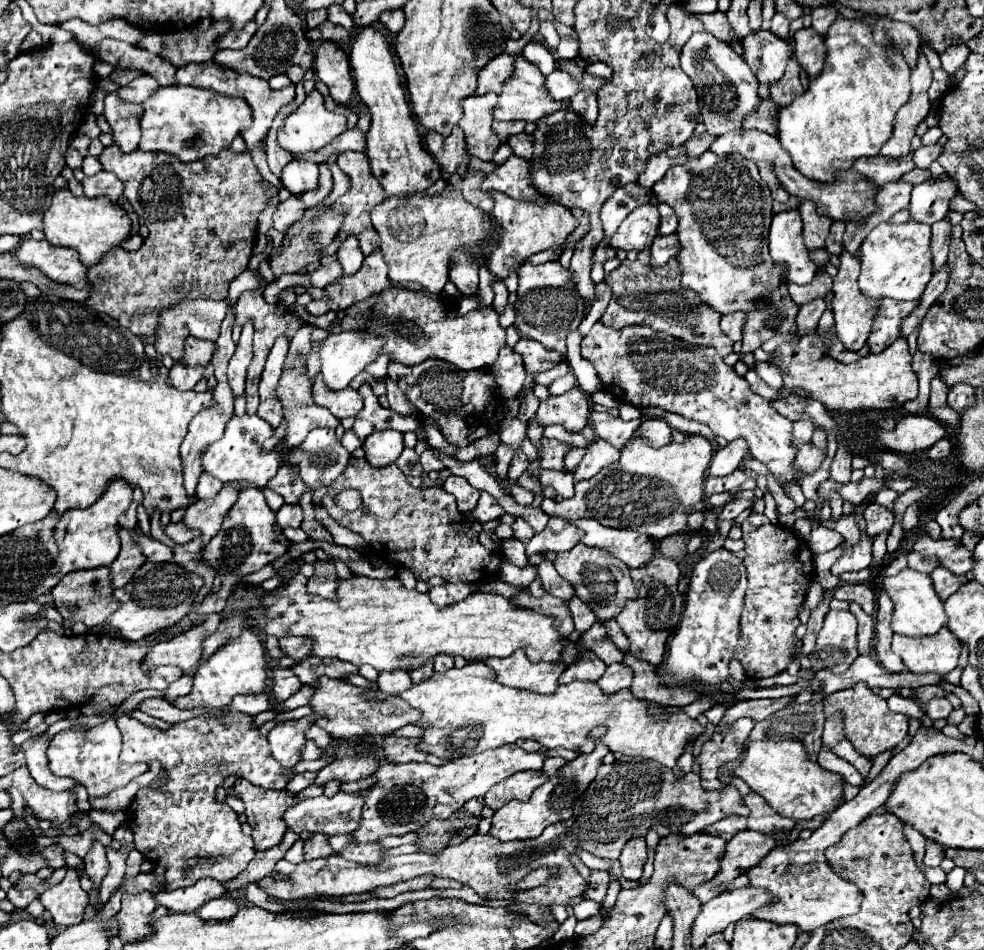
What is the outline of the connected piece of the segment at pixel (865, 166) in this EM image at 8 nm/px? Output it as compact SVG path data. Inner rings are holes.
M886 156L860 158L854 164L854 170L864 174L876 186L884 186L888 182L900 180L912 168L914 168L914 160L902 160L902 158L896 160L896 158L886 158Z

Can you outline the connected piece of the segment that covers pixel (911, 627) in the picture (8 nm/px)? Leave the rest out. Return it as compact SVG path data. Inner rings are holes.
M904 568L896 576L886 576L882 580L882 588L886 594L890 594L890 600L894 602L894 614L892 614L892 630L904 636L932 636L942 626L946 626L948 618L944 612L944 602L938 598L932 586L932 578L928 574L920 574L912 568Z

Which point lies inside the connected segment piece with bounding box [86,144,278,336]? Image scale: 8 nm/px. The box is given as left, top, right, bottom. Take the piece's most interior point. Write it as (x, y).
(197, 212)

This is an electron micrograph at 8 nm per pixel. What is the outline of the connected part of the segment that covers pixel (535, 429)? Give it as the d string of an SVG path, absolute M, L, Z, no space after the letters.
M533 416L529 421L527 436L538 451L543 438L543 430L544 428L536 422L535 416Z

